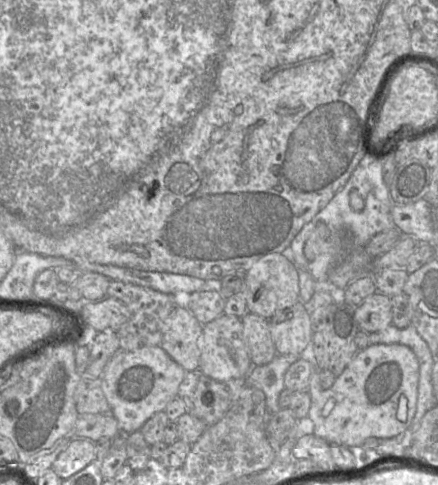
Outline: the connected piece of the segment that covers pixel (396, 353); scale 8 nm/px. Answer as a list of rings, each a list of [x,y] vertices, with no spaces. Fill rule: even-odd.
[[[375,344],[359,350],[329,389],[322,388],[319,370],[314,363],[308,388],[311,405],[307,418],[313,422],[315,436],[329,444],[360,449],[368,438],[390,439],[409,428],[416,413],[419,381],[419,362],[409,347],[402,344]]]

